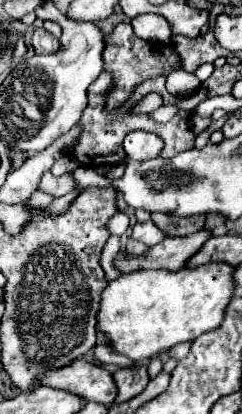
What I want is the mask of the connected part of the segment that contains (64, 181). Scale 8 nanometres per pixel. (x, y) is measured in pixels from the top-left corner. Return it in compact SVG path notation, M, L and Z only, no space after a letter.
M46 171L42 175L42 179L40 179L38 189L48 193L48 195L52 195L56 199L56 197L62 197L62 195L66 195L70 191L76 191L76 181L74 181L74 177L70 173L54 177L50 171Z

